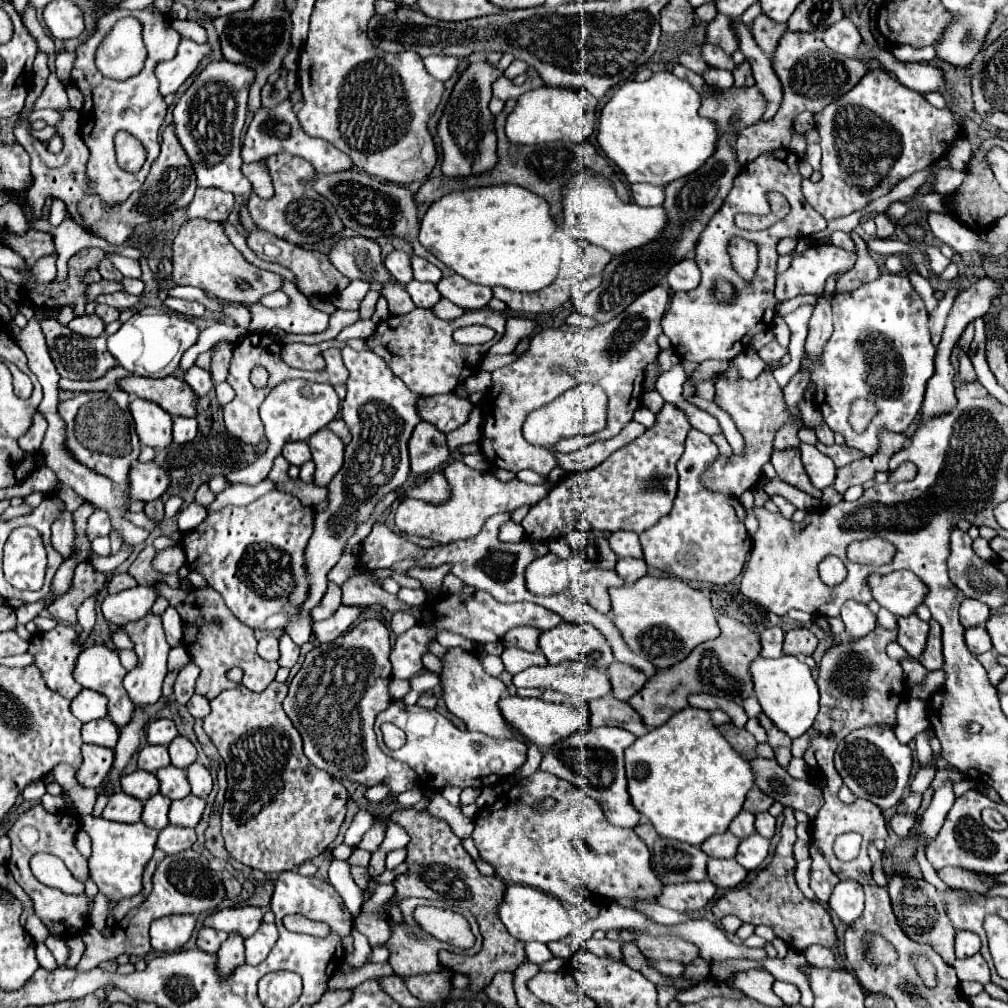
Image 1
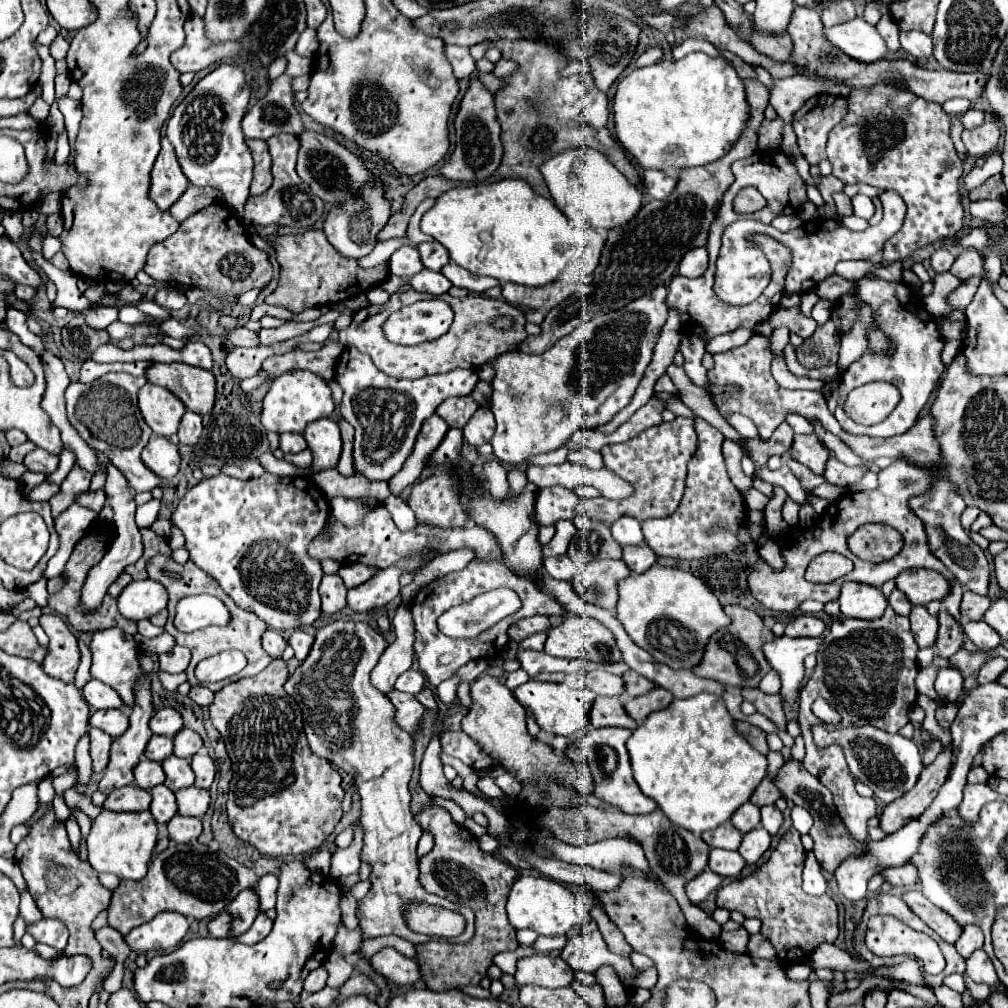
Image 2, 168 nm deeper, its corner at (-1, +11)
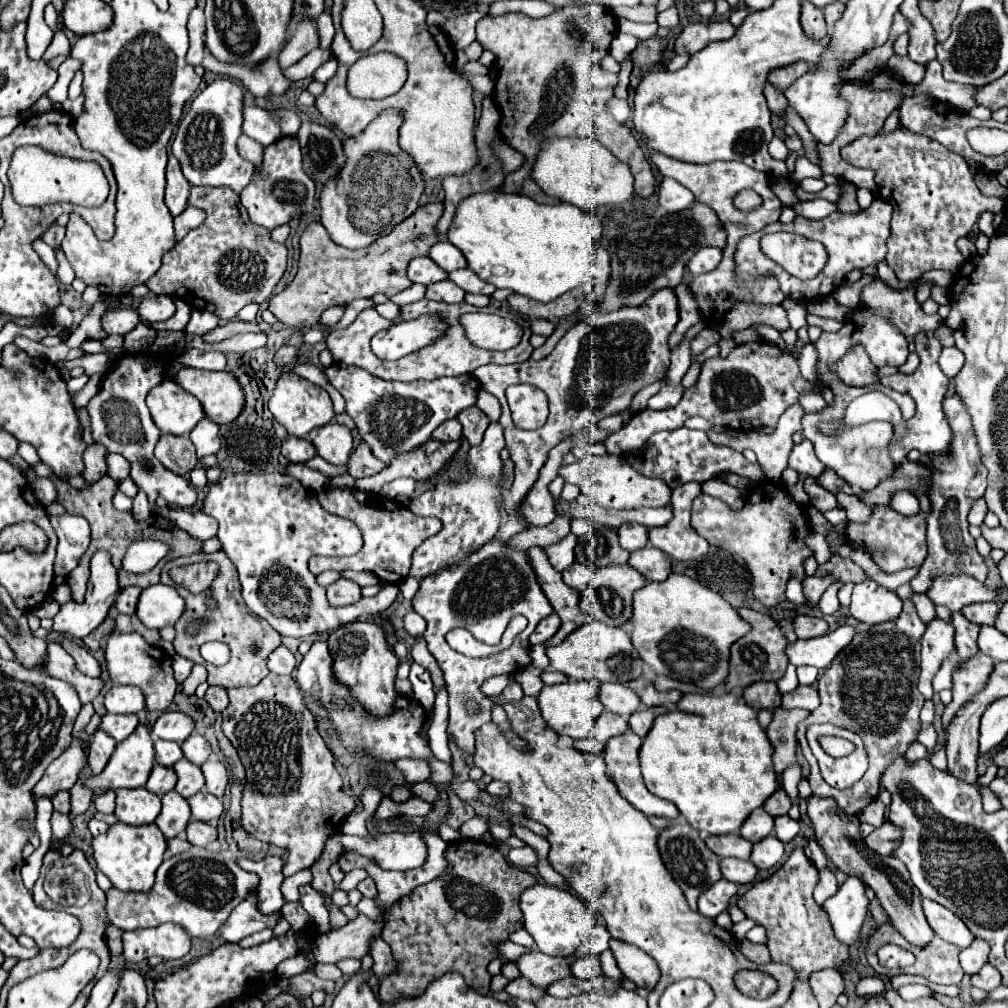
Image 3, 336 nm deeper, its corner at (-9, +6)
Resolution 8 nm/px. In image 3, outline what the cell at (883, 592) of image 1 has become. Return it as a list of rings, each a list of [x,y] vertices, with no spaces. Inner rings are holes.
[[[938,576],[934,578],[930,590],[926,592],[934,604],[948,606],[952,612],[962,610],[974,602],[998,602],[998,590],[988,588],[984,582],[978,582],[970,576]]]

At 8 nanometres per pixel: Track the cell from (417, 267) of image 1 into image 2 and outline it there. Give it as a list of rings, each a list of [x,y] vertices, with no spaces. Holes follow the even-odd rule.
[[[502,179],[496,183],[460,185],[460,187],[454,187],[446,193],[442,193],[436,199],[434,207],[424,213],[422,231],[426,235],[434,237],[434,241],[442,243],[448,249],[446,251],[438,243],[420,243],[418,245],[424,267],[432,269],[432,271],[440,271],[452,259],[454,263],[462,265],[470,273],[488,275],[498,281],[516,281],[522,285],[538,287],[538,285],[546,285],[546,283],[554,281],[562,273],[562,269],[566,267],[566,263],[570,259],[568,253],[556,251],[556,247],[560,243],[566,243],[566,237],[570,231],[568,219],[560,213],[560,209],[550,199],[538,197],[524,179]]]

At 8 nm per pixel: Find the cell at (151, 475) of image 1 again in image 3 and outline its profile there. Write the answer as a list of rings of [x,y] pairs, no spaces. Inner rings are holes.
[[[162,434],[156,444],[156,458],[178,476],[188,474],[198,466],[194,444],[188,436]]]

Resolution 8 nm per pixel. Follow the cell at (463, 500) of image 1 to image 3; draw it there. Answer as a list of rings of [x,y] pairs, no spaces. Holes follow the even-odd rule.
[[[604,454],[604,456],[584,456],[574,464],[566,464],[560,468],[560,476],[576,484],[582,494],[586,494],[594,504],[606,510],[634,510],[634,508],[664,508],[670,504],[670,486],[660,478],[650,478],[638,474],[628,462],[626,456]]]

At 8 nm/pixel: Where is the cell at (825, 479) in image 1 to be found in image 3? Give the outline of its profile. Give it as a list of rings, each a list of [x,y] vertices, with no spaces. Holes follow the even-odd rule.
[[[802,440],[800,444],[796,444],[792,448],[790,458],[788,458],[788,466],[794,468],[798,474],[806,474],[812,478],[816,478],[824,472],[824,466],[822,466],[822,462],[818,462],[810,440]]]

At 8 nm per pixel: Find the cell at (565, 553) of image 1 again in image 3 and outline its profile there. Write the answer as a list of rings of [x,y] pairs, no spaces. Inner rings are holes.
[[[568,534],[564,540],[544,548],[548,562],[556,572],[562,572],[566,566],[570,566],[574,562],[574,546],[576,546],[576,536]]]

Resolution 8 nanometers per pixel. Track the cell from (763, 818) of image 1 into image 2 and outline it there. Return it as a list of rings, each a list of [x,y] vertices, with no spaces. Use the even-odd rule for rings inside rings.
[[[764,805],[762,809],[762,819],[760,819],[760,825],[770,833],[770,835],[776,835],[780,825],[782,825],[782,813],[774,807],[774,805]]]

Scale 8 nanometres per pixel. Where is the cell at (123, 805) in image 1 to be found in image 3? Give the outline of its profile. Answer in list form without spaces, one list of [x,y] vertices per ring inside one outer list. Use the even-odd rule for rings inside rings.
[[[146,788],[116,790],[116,818],[130,826],[152,824],[160,814],[160,796]]]

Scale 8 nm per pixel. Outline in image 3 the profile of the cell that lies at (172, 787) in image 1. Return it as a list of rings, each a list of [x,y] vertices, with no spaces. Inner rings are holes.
[[[182,758],[176,766],[174,766],[176,774],[178,774],[178,784],[176,784],[176,792],[182,794],[184,798],[190,798],[194,794],[198,794],[204,788],[204,776],[202,770],[188,762],[186,758]]]

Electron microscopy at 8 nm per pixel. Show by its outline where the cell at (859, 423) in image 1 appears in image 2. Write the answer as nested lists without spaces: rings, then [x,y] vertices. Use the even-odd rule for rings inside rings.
[[[868,383],[848,393],[844,411],[846,415],[862,425],[874,425],[884,421],[898,405],[900,393],[888,383]]]

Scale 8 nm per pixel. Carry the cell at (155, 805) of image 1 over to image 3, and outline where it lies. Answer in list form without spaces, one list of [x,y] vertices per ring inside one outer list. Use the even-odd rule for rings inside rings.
[[[176,790],[162,796],[162,812],[156,818],[156,826],[166,838],[182,836],[186,830],[186,824],[190,820],[190,806],[184,796],[180,796]]]

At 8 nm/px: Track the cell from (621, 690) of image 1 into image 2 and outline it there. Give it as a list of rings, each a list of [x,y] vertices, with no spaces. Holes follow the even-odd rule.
[[[632,669],[626,671],[626,673],[622,675],[622,679],[624,679],[624,689],[626,689],[626,695],[628,695],[628,697],[638,697],[638,695],[642,695],[642,693],[648,693],[648,691],[654,687],[646,677],[634,673]]]

